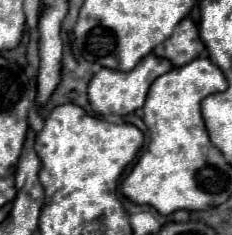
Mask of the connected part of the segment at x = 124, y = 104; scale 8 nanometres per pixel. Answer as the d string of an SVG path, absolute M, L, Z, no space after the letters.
M154 53L146 55L132 71L128 73L122 73L122 71L112 71L112 69L100 69L90 85L88 85L88 99L90 99L90 105L94 107L96 113L100 115L108 115L108 113L118 113L118 115L130 115L134 113L136 109L140 109L146 101L146 95L148 95L148 89L152 85L152 81L156 77L160 77L162 73L170 71L172 69L172 63L168 59L162 59L162 57L156 57Z

